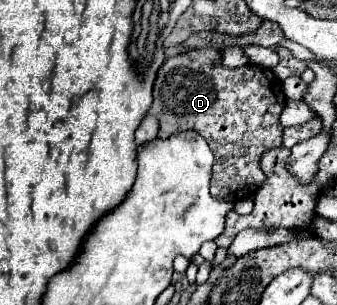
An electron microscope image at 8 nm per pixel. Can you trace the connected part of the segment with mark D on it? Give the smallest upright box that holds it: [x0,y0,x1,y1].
[147,47,287,203]

